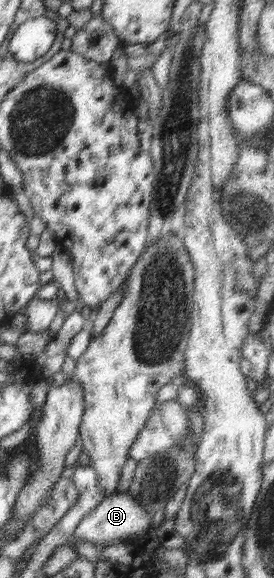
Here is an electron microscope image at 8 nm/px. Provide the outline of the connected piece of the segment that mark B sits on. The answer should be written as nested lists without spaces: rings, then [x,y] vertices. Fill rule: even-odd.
[[[116,492],[106,496],[74,530],[72,536],[76,536],[80,541],[92,542],[96,545],[104,544],[112,540],[129,538],[138,540],[151,525],[153,516],[146,513],[143,507],[127,492]]]

